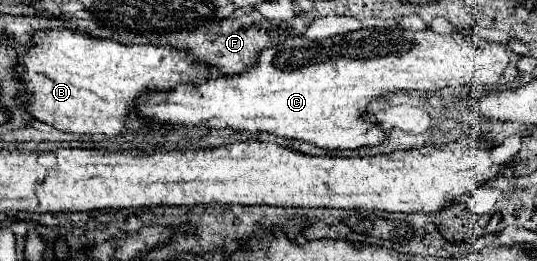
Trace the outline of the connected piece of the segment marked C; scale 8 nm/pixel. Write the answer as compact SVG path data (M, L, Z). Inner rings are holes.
M360 28L350 34L332 36L326 40L306 40L290 38L278 44L278 48L266 48L258 56L258 64L242 74L212 78L200 88L194 84L184 88L174 88L172 92L148 90L138 100L140 116L160 120L164 124L176 126L204 126L204 128L234 128L252 134L270 132L276 136L304 140L320 148L330 150L354 150L360 146L378 146L388 138L388 132L380 128L366 116L366 108L372 102L392 94L392 92L436 92L448 86L496 86L514 82L520 74L518 70L520 54L516 54L508 44L482 40L476 32L462 34L438 34L432 28L426 30L406 30L406 28Z

